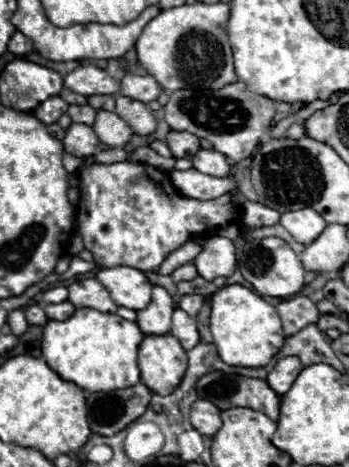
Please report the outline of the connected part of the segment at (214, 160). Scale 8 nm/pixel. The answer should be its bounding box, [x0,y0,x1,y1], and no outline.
[193,150,235,182]

